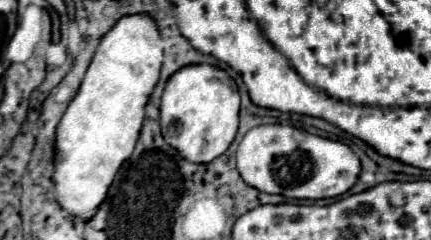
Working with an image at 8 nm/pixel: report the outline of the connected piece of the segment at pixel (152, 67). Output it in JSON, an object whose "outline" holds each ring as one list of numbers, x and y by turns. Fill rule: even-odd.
{"outline":[[125,16,101,38,101,44,91,60,89,70,85,72,79,92,69,102,57,126,57,136,55,136,53,184,57,192,57,204,75,222,85,224,97,214,117,170,121,168,123,160,131,156,135,148,135,140,139,138,139,128,143,124,145,104,159,80,161,62,163,62,163,40,159,36,157,26,151,24,147,16]]}

